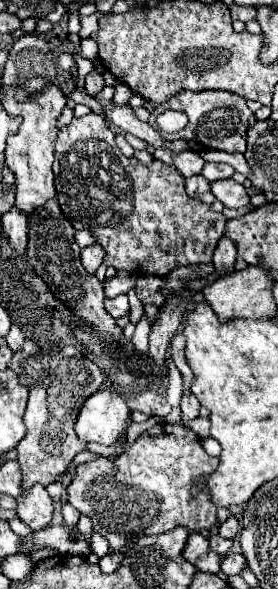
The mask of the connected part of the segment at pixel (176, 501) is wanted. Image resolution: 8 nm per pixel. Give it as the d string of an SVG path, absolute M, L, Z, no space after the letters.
M157 424L149 430L145 430L119 458L113 462L107 458L97 458L93 462L85 462L77 466L77 474L69 486L69 504L79 512L91 518L93 532L99 532L113 552L119 552L121 546L125 546L125 536L151 536L151 534L163 534L177 526L185 526L189 532L201 532L211 530L217 524L217 508L207 500L205 494L191 498L191 482L193 478L205 478L209 476L219 464L219 458L209 456L199 436L181 426L181 424Z

